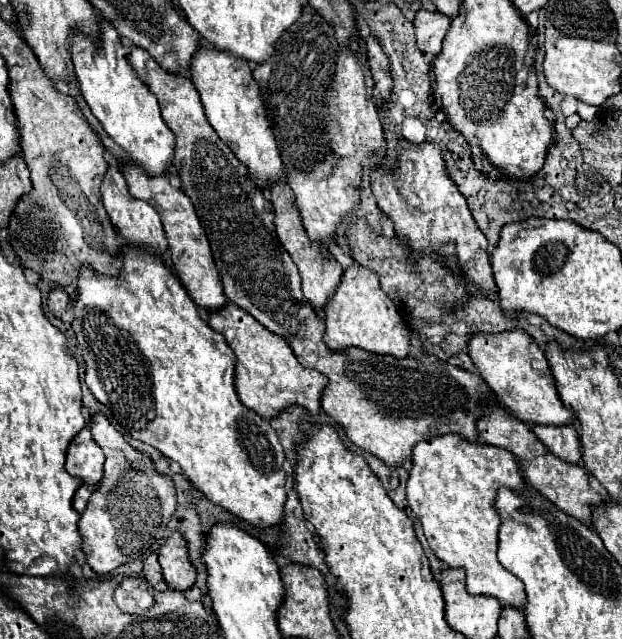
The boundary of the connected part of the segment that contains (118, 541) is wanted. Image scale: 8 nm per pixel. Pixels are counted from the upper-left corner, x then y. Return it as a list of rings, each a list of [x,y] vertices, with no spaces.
[[[102,412],[92,414],[90,432],[96,444],[104,450],[106,462],[104,476],[98,482],[88,508],[80,514],[78,530],[90,568],[96,574],[108,574],[120,564],[140,558],[144,546],[152,546],[164,536],[176,510],[176,488],[172,478],[160,474],[148,454],[132,448]]]

